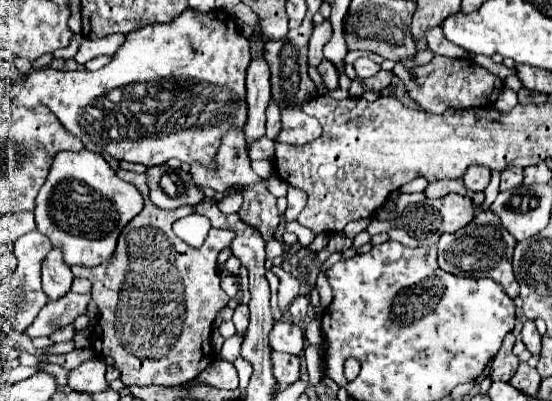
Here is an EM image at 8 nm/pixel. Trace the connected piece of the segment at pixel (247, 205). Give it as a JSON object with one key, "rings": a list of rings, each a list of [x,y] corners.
{"rings":[[[261,179],[257,185],[243,189],[243,205],[239,209],[239,217],[257,227],[263,239],[271,239],[277,225],[279,225],[279,211],[277,211],[277,197],[267,189],[269,179]]]}

